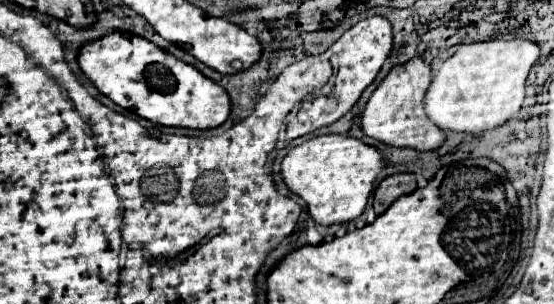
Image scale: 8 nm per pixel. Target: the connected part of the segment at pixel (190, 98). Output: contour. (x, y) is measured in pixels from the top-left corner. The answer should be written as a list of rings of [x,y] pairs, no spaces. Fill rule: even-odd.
[[[111,31],[95,41],[83,43],[77,53],[77,63],[105,97],[123,109],[133,109],[139,117],[153,123],[211,129],[219,127],[229,117],[231,105],[225,89],[141,35]]]

